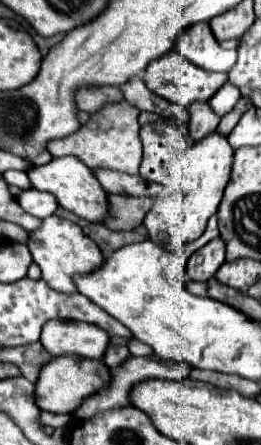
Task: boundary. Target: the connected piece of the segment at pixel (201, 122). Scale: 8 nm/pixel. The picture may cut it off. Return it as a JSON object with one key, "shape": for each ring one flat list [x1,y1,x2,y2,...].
{"shape":[[195,102,187,110,189,110,189,116,191,116,191,120,189,120,189,136,193,140,201,140,201,138,209,136,217,128,217,124,221,120,217,114,213,114,211,106,205,104,205,102]]}

